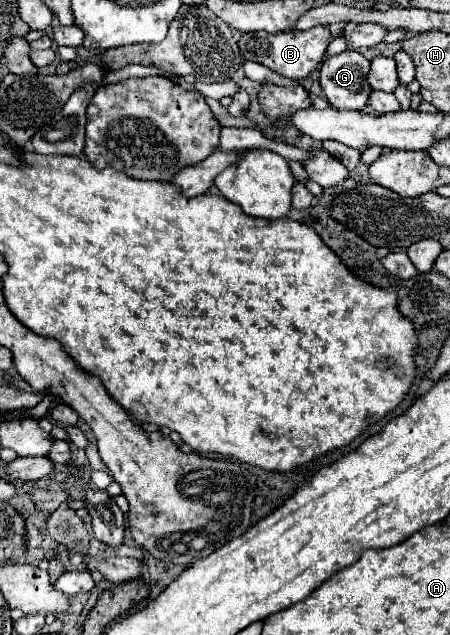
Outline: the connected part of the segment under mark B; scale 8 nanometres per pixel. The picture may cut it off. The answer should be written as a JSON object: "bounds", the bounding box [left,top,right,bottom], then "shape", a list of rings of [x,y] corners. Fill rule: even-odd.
{"bounds":[239,27,331,79],"shape":[[[313,27],[309,31],[287,31],[287,33],[277,33],[277,35],[255,31],[255,33],[241,35],[239,51],[245,59],[261,63],[279,75],[285,75],[291,79],[305,79],[315,69],[315,65],[325,57],[329,37],[331,33],[327,27]]]}

